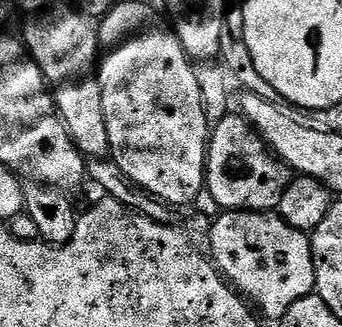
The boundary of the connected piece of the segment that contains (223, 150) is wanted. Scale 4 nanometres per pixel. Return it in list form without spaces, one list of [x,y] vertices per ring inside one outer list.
[[[230,112],[210,131],[207,143],[207,181],[206,190],[217,200],[220,211],[258,210],[271,212],[281,204],[281,196],[285,196],[285,188],[289,181],[289,171],[269,149],[263,137],[247,123],[246,118],[238,113]]]

